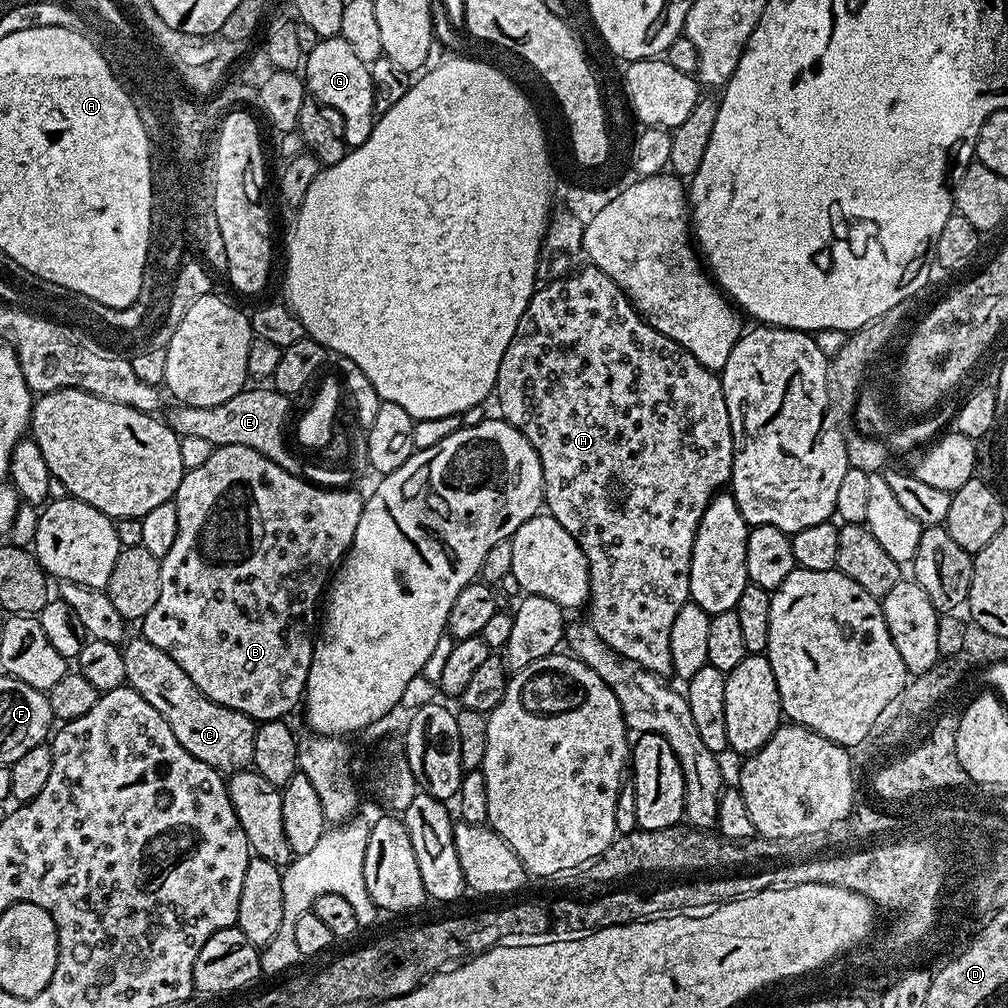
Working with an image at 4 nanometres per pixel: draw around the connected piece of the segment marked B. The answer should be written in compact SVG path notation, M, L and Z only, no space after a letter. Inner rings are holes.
M213 447L210 459L204 465L185 471L176 491L174 503L178 510L178 538L174 538L174 546L170 546L170 554L166 554L161 559L162 590L158 590L158 602L154 602L150 614L146 614L143 618L144 639L158 646L158 650L166 650L166 654L170 654L170 658L174 658L174 662L178 662L178 666L182 666L182 670L190 674L190 682L194 682L194 686L198 686L198 690L202 690L202 694L206 694L206 698L213 700L215 704L221 704L230 710L245 712L250 719L257 722L283 720L289 715L287 712L292 712L295 708L297 711L308 687L314 625L318 620L318 605L321 603L322 593L334 569L343 561L344 553L352 545L354 530L358 530L358 518L362 518L365 497L348 491L344 488L309 484L307 480L301 480L299 476L282 470L282 466L258 454L258 450L253 448Z

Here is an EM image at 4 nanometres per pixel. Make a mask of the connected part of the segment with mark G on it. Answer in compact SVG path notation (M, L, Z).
M338 36L323 37L310 50L302 61L302 79L307 95L328 108L342 114L344 137L349 149L362 146L370 138L374 123L374 89L372 89L372 70L369 65L356 57L354 50Z

